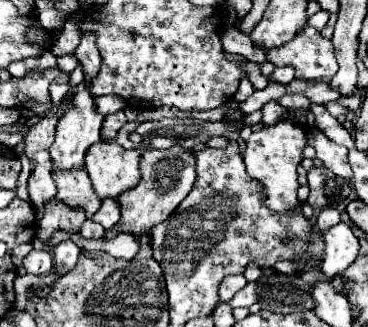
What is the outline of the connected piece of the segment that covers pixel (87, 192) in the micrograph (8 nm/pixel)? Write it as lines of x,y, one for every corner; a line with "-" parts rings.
56,169
54,183
58,187
58,199
70,207
82,207
86,217
92,217
100,207
100,197
96,197
88,173
84,169

